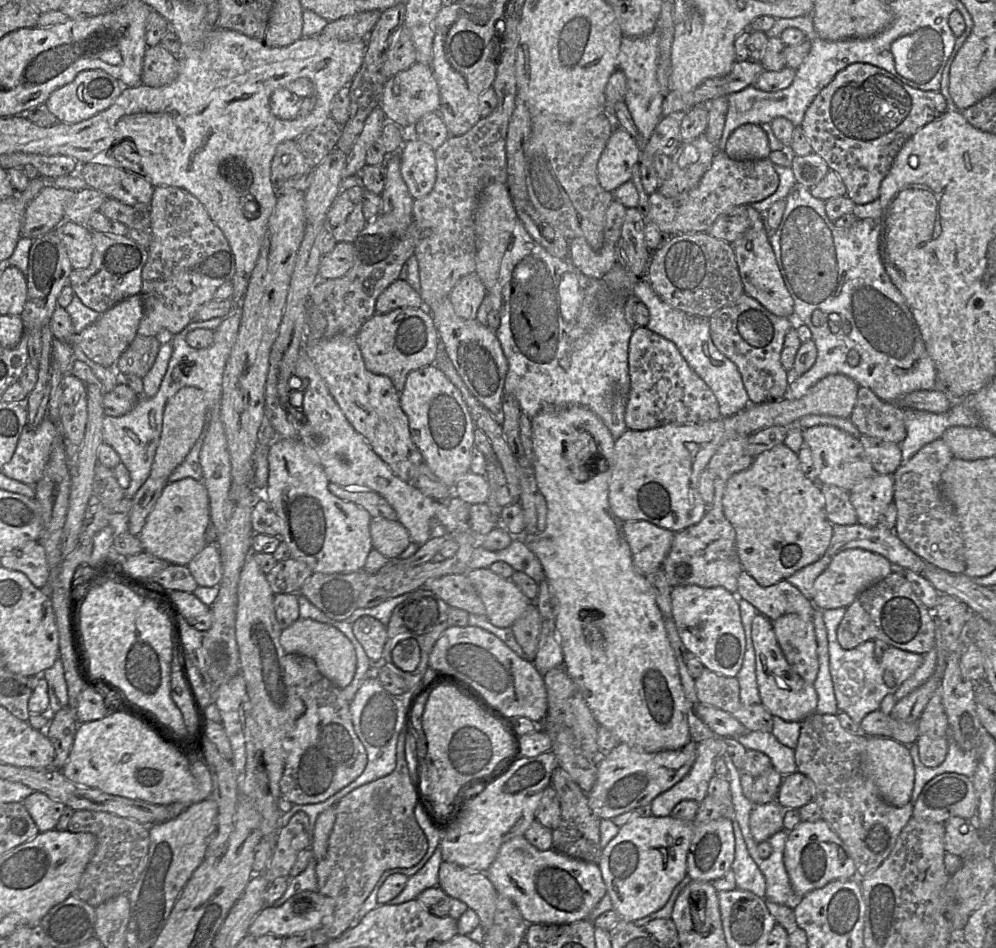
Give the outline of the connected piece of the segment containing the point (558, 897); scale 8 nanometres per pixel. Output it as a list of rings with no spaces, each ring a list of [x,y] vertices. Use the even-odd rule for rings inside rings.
[[[524,835],[503,843],[485,872],[498,895],[511,900],[528,924],[569,924],[589,917],[607,894],[597,864],[563,855],[554,849],[538,850]]]

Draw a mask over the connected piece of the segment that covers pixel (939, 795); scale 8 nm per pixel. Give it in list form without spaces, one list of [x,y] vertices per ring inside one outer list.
[[[943,773],[930,780],[913,804],[913,817],[944,823],[951,817],[971,819],[977,815],[979,798],[972,779]]]

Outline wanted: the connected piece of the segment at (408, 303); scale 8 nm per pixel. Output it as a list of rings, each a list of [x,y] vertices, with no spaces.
[[[397,279],[379,295],[375,311],[378,314],[386,314],[394,309],[407,307],[423,307],[422,299],[407,281]]]

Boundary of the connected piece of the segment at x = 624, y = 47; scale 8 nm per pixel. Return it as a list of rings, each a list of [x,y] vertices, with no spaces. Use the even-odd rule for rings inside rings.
[[[657,30],[643,37],[624,36],[617,58],[617,68],[622,70],[627,80],[624,102],[639,132],[641,143],[646,143],[659,121],[662,119],[662,102],[666,93],[657,80],[659,55],[659,35]]]

